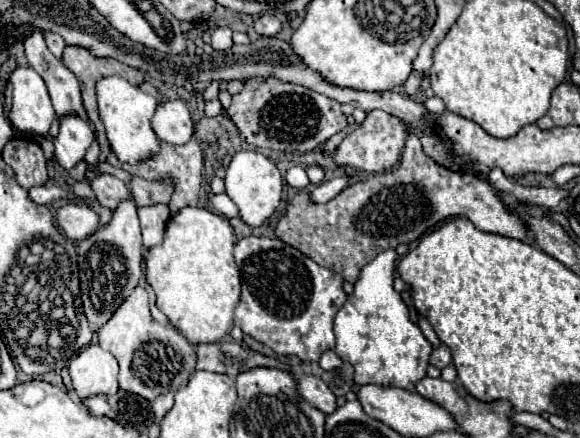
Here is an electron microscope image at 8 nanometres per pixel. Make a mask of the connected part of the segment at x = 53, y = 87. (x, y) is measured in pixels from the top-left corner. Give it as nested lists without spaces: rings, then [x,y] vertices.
[[[32,31],[30,37],[26,37],[24,47],[30,67],[44,79],[48,87],[56,115],[62,117],[68,113],[76,113],[80,117],[86,117],[76,75],[50,53],[42,33]]]

